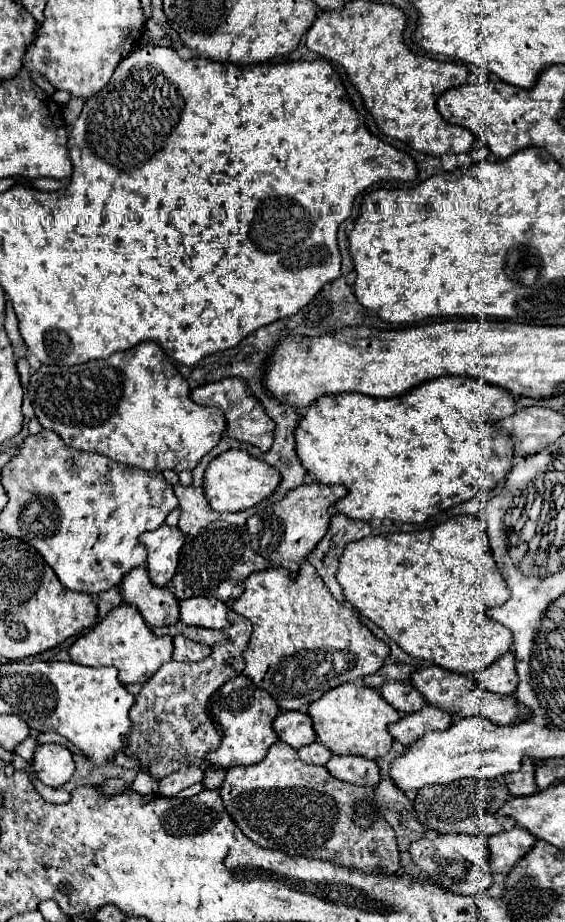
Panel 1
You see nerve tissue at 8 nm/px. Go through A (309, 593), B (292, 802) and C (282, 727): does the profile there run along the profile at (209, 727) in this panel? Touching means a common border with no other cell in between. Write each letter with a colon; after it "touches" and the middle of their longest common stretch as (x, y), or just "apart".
A: touches (247, 642)
B: apart
C: apart

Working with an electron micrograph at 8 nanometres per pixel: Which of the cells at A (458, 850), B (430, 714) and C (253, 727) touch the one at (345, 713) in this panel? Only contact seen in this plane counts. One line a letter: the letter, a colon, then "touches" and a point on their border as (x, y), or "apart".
A: apart
B: touches (388, 728)
C: apart

